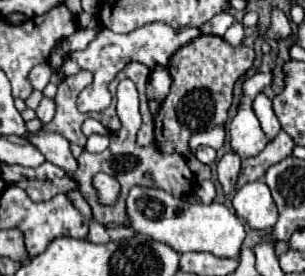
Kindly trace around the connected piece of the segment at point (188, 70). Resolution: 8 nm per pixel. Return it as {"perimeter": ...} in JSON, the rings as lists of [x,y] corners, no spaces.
{"perimeter":[[[201,35],[186,47],[182,47],[172,59],[170,59],[170,75],[172,75],[172,87],[168,97],[162,101],[160,111],[154,117],[154,139],[156,145],[166,151],[188,151],[188,139],[198,131],[210,131],[216,125],[224,125],[228,117],[228,109],[232,103],[232,89],[240,75],[244,75],[254,61],[254,49],[246,45],[232,47],[218,35]]]}

